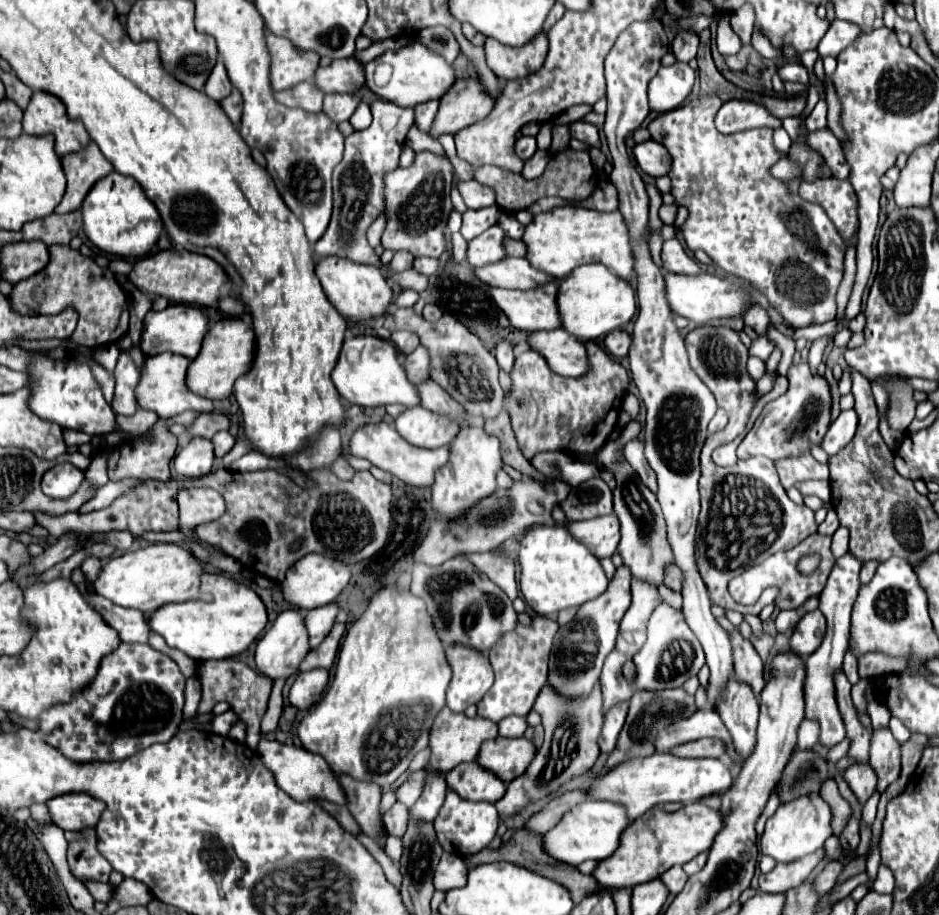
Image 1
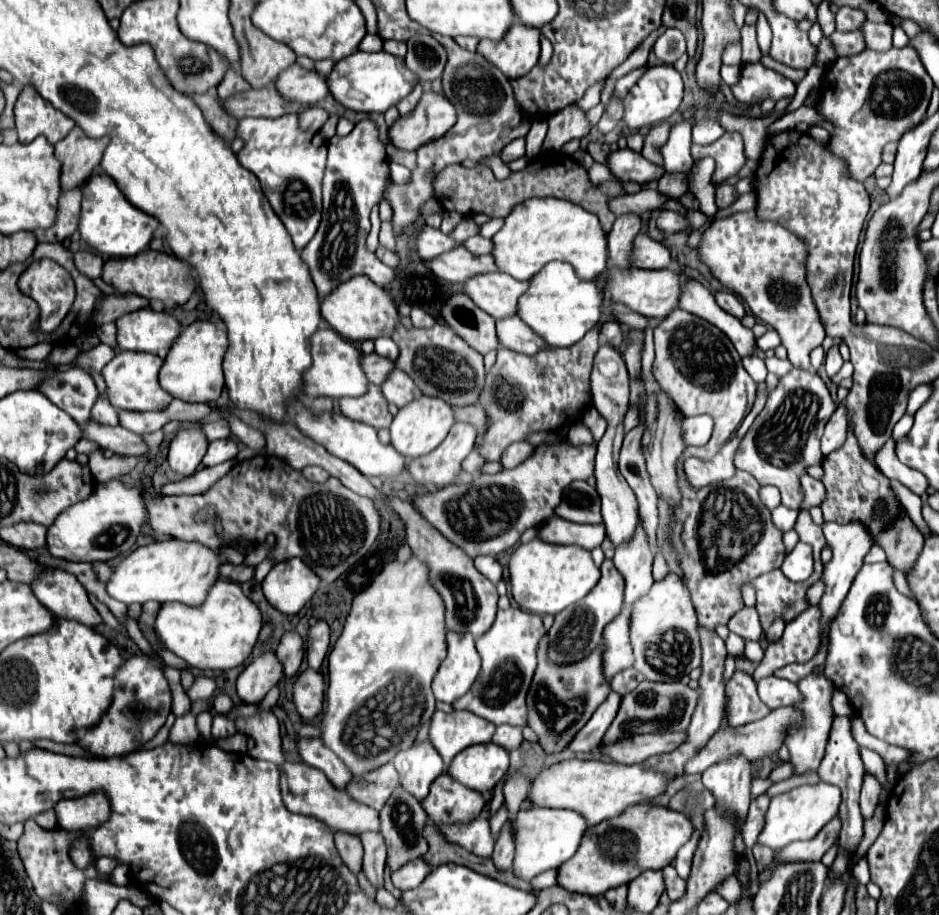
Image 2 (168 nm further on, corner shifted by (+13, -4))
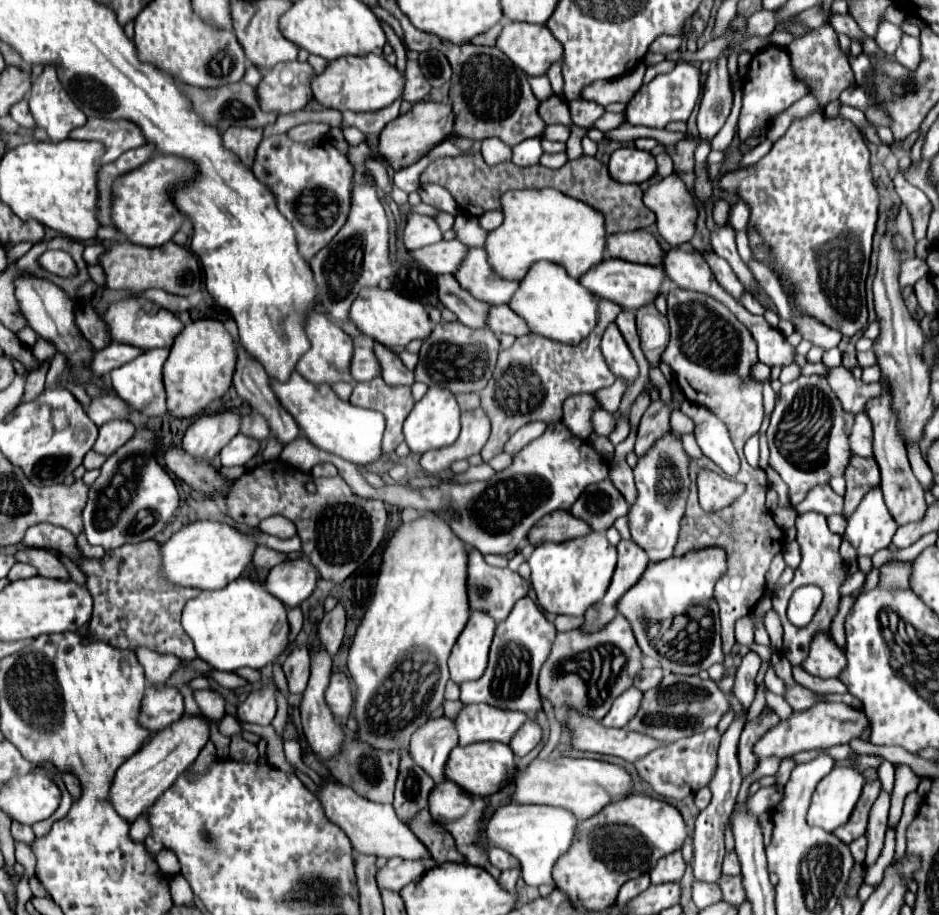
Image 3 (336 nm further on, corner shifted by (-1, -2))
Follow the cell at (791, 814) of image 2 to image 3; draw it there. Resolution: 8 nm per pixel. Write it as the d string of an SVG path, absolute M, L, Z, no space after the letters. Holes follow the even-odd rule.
M834 766L828 776L820 780L814 790L812 804L808 810L808 824L834 832L850 818L862 786L864 776L852 768Z

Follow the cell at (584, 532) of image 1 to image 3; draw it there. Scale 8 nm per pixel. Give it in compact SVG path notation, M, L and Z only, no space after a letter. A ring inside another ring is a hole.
M568 510L550 512L550 516L544 516L534 528L528 532L526 540L532 546L540 546L544 542L566 542L572 538L580 538L590 534L590 526L578 518L574 518Z

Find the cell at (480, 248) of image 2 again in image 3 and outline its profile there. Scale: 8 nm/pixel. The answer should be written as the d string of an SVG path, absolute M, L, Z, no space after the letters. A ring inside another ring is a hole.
M466 214L456 216L452 230L456 232L456 238L466 246L484 246L484 240L486 240L486 234L488 234L486 230L480 228L478 218L472 218L472 216L466 216Z

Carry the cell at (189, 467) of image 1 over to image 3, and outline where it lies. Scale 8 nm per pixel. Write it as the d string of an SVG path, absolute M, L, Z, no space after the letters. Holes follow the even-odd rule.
M236 410L198 416L186 430L182 446L198 460L212 460L238 434L238 424L240 414Z

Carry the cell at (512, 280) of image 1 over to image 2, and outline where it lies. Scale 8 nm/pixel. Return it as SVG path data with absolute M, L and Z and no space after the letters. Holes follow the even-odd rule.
M456 248L452 252L446 252L440 258L426 262L426 266L438 278L452 284L464 284L468 278L474 278L476 274L500 272L492 256L474 256L466 248Z

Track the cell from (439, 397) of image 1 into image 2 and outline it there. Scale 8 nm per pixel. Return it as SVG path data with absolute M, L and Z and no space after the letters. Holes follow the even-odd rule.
M394 368L394 372L388 376L388 382L382 384L382 394L388 402L396 404L398 408L404 408L406 404L422 396L420 388L412 382L412 378L408 378L408 374L398 368Z

